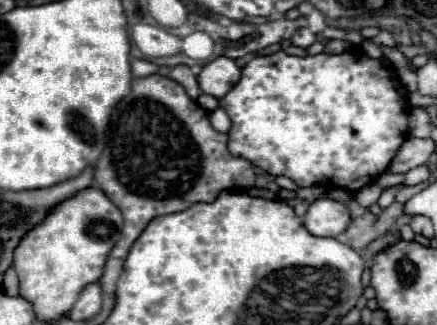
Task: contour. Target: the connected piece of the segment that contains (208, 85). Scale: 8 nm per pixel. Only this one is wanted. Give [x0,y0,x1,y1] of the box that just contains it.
[197,56,241,100]

